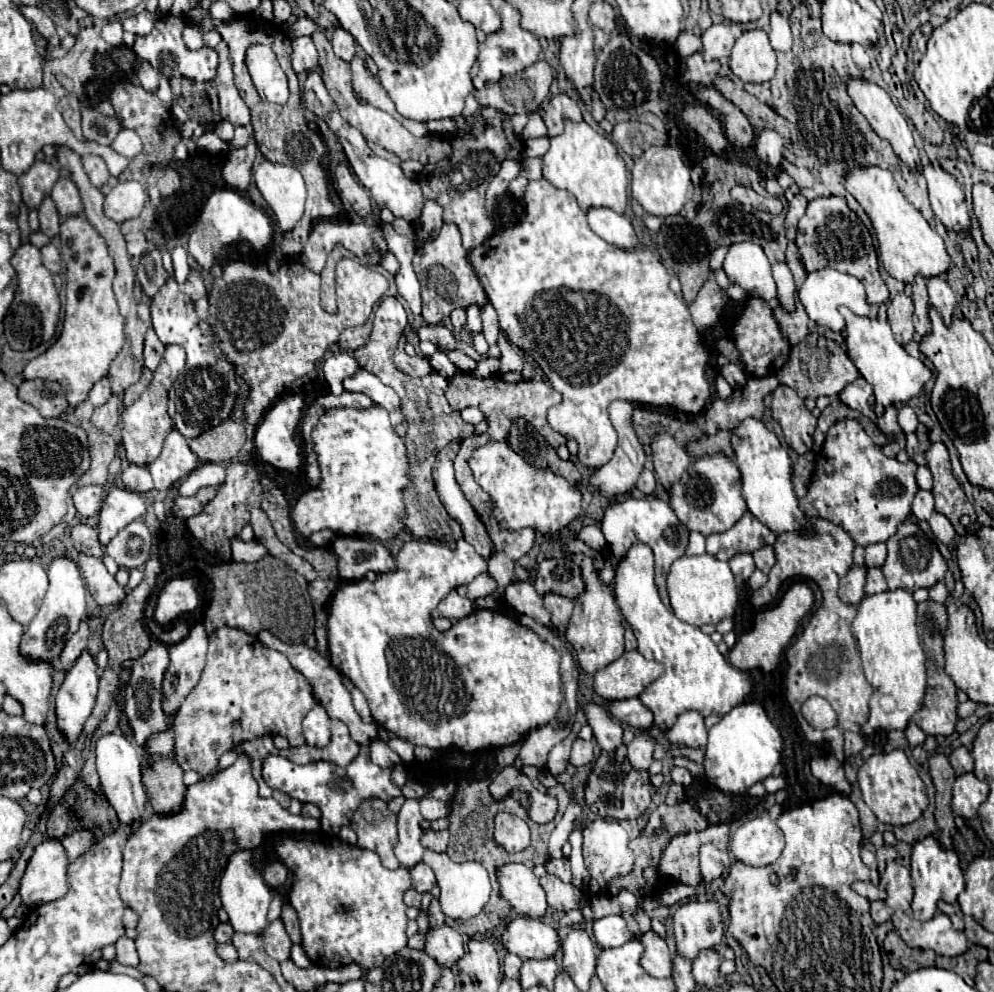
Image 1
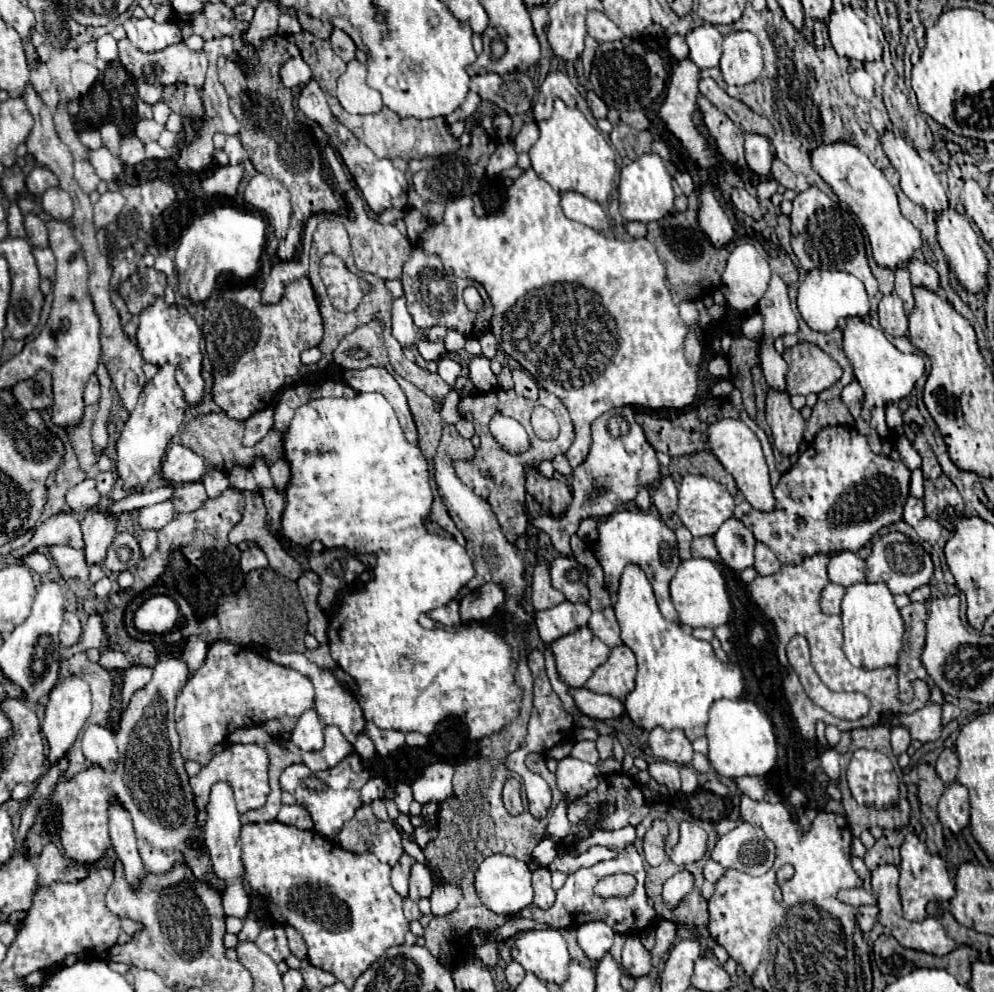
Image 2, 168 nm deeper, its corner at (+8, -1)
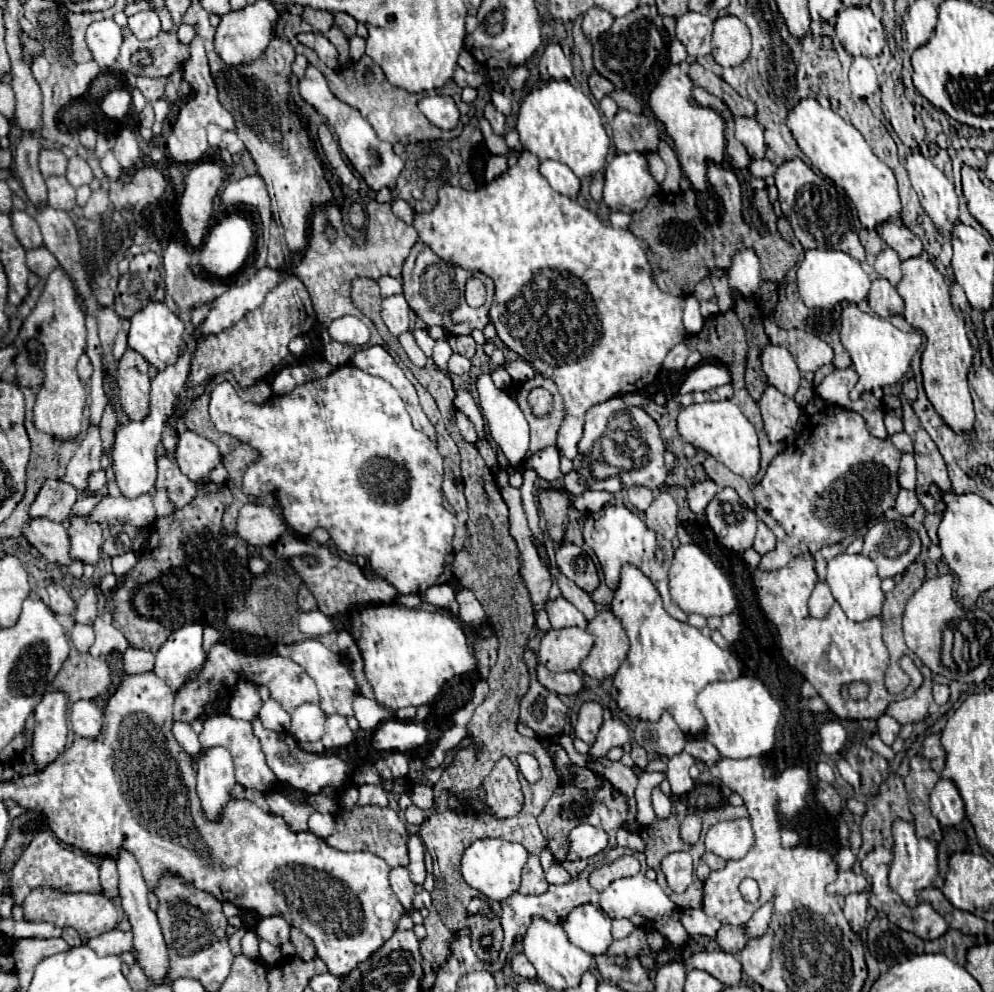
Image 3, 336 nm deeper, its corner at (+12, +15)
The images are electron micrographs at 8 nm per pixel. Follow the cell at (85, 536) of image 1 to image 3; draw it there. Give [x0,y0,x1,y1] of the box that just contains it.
[29,480,77,522]

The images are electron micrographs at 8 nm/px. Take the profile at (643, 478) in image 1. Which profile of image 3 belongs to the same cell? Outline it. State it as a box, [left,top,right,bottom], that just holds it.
[627,486,653,512]

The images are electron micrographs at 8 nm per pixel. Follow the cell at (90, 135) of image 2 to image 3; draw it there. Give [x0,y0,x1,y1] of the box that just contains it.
[79,126,97,150]

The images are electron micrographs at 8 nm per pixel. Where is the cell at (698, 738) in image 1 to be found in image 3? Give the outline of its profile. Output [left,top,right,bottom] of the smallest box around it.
[635,712,687,758]

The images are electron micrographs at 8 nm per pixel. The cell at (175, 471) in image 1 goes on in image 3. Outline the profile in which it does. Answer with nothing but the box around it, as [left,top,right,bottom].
[173,428,221,484]

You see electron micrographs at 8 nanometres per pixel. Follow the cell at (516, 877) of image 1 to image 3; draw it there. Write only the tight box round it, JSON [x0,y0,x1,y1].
[461,838,529,900]

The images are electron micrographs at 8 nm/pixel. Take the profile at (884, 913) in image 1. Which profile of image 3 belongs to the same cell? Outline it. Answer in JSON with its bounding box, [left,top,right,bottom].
[843,890,869,932]

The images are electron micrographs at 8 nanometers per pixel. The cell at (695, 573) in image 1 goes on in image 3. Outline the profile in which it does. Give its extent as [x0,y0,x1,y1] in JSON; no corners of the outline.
[669,544,737,618]

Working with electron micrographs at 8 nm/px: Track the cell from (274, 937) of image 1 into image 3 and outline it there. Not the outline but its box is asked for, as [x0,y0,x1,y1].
[255,916,289,946]

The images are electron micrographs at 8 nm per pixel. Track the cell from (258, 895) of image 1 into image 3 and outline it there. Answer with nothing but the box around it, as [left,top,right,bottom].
[197,748,235,820]

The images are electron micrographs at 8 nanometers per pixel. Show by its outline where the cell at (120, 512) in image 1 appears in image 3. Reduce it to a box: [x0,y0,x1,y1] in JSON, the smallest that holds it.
[71,516,103,564]

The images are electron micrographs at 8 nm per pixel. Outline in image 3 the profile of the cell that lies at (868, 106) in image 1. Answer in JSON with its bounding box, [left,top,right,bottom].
[903,154,959,228]

